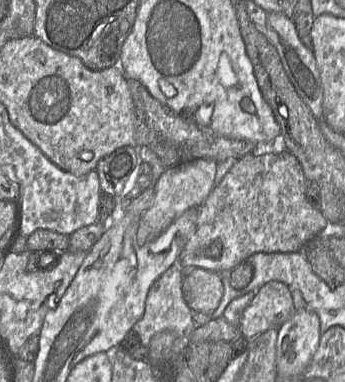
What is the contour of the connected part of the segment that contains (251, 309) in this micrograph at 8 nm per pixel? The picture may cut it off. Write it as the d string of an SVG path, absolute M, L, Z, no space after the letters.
M270 281L260 287L245 308L238 326L242 336L252 339L270 329L277 329L295 313L289 286Z

